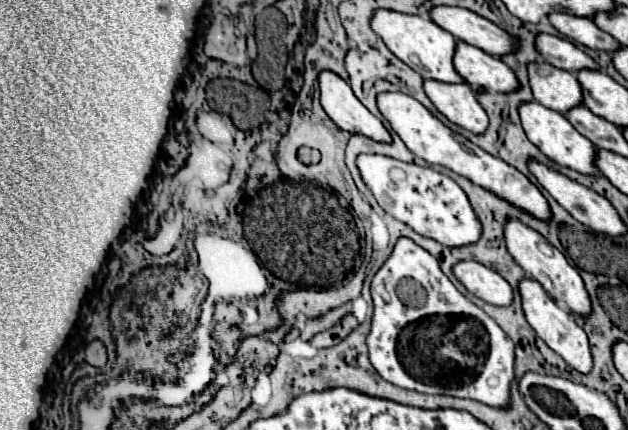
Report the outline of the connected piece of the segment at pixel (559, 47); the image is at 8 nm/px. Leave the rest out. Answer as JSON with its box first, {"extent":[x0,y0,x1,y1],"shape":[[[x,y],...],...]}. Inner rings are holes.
{"extent":[535,32,597,72],"shape":[[[545,32],[535,34],[535,46],[545,62],[567,72],[577,72],[581,68],[597,68],[597,64],[585,52],[581,52],[573,42],[559,36]]]}

